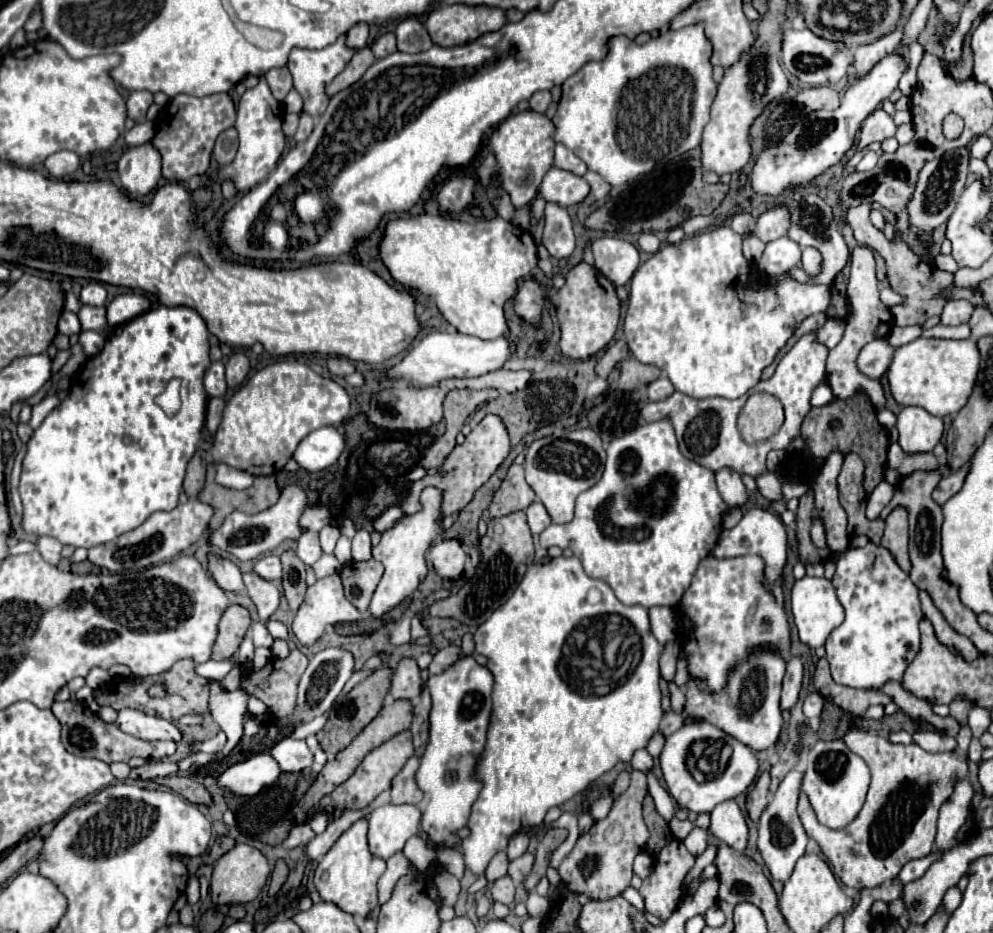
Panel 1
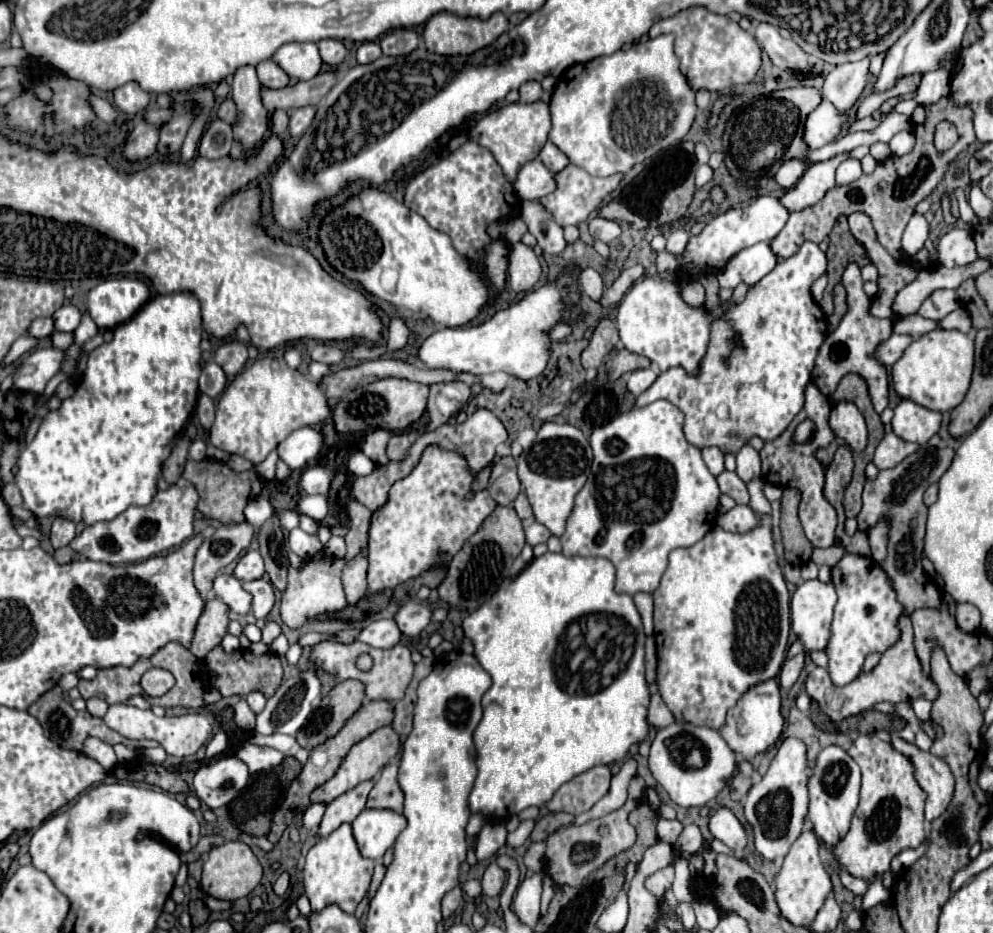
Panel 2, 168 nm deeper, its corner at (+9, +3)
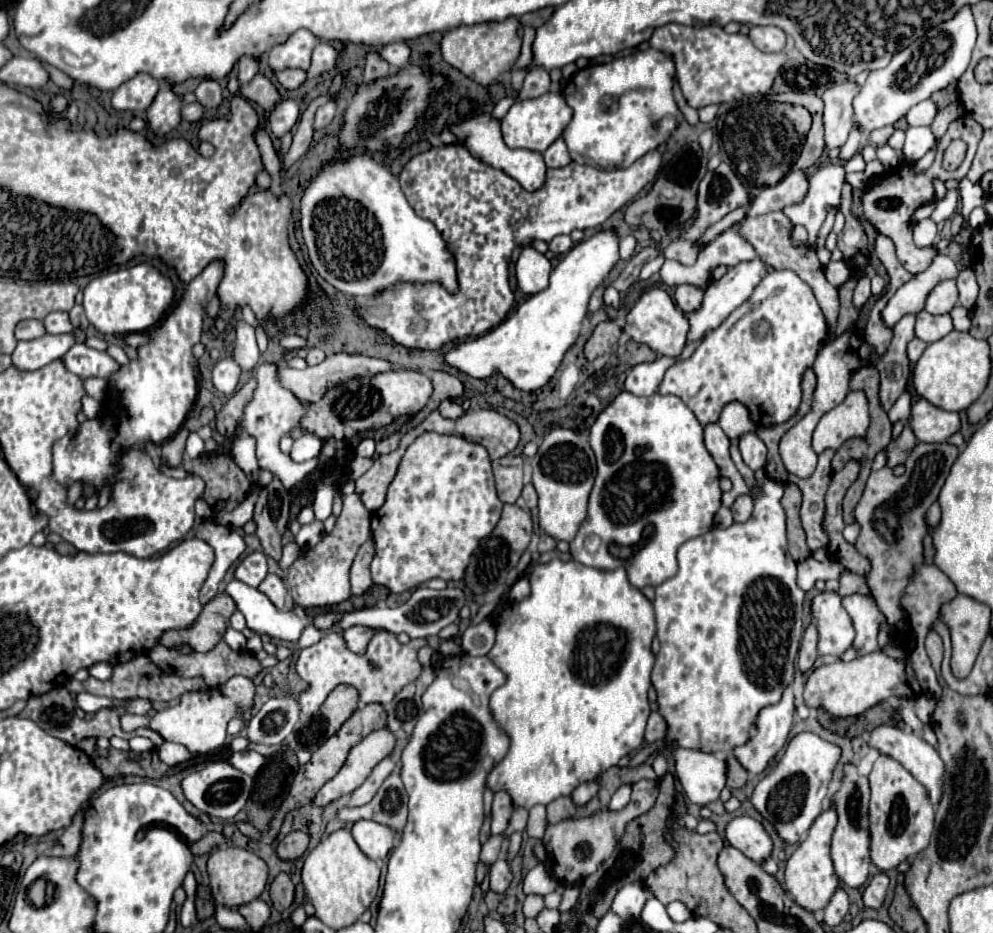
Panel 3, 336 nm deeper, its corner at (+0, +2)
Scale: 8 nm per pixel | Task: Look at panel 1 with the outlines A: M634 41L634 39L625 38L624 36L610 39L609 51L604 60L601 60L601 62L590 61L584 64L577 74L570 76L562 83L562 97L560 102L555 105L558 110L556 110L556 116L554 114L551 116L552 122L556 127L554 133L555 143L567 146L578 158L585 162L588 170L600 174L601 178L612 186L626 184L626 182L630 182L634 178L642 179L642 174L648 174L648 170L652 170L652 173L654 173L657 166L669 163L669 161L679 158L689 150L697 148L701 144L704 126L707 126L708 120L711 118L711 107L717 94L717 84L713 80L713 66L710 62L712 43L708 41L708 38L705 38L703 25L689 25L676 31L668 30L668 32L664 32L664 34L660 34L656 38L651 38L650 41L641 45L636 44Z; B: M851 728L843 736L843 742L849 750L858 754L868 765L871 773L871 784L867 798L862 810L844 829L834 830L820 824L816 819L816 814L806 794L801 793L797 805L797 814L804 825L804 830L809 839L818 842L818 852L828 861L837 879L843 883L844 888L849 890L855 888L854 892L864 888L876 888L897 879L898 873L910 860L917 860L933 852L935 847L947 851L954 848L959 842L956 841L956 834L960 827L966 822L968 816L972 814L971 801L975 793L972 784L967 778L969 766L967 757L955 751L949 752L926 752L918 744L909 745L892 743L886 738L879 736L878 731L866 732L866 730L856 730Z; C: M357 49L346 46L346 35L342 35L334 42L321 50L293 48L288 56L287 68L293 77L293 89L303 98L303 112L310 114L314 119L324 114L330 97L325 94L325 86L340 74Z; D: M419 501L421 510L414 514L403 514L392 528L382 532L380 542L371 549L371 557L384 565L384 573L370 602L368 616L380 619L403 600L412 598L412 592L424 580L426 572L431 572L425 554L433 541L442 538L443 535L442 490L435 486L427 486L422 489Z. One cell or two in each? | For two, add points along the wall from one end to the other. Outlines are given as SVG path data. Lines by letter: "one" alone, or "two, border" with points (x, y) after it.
A: one
B: two, border (966, 777), (955, 781), (951, 793), (938, 810), (934, 833), (935, 846)
C: one
D: one

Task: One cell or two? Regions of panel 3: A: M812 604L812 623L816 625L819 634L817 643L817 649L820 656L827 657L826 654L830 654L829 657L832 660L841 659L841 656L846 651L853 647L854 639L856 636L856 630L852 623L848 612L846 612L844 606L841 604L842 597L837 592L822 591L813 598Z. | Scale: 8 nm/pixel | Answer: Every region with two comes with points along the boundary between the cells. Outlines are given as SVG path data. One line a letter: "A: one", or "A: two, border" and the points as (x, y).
A: one

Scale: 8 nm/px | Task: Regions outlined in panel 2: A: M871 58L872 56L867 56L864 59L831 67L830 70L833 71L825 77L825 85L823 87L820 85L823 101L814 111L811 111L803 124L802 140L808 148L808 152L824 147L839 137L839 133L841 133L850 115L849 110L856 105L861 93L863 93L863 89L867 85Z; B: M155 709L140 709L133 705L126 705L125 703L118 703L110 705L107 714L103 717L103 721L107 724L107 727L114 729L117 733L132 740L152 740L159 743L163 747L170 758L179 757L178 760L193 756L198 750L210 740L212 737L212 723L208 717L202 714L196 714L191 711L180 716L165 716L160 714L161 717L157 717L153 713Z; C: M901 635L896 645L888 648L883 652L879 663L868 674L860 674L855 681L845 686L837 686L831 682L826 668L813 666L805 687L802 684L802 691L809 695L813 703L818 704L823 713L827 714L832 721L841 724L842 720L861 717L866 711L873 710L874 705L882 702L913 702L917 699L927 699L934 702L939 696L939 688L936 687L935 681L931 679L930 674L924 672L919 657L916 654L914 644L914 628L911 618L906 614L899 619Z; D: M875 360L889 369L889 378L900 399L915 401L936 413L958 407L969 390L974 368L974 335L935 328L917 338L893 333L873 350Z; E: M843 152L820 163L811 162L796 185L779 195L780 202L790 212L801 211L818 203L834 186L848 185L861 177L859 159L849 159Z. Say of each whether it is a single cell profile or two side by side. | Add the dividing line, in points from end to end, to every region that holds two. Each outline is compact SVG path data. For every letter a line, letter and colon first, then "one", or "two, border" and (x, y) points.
A: two, border (823, 100), (826, 99), (840, 111), (845, 110), (847, 112)
B: one
C: one
D: two, border (914, 338), (901, 354), (889, 369)
E: two, border (848, 158), (843, 160), (836, 169), (836, 185)

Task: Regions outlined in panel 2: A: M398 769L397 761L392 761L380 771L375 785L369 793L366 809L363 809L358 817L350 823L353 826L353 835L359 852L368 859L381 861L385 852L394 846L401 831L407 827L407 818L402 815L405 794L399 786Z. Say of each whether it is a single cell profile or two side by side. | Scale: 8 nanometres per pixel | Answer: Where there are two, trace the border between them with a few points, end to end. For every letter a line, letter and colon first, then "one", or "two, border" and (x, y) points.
A: two, border (366, 808), (386, 808), (401, 813)

